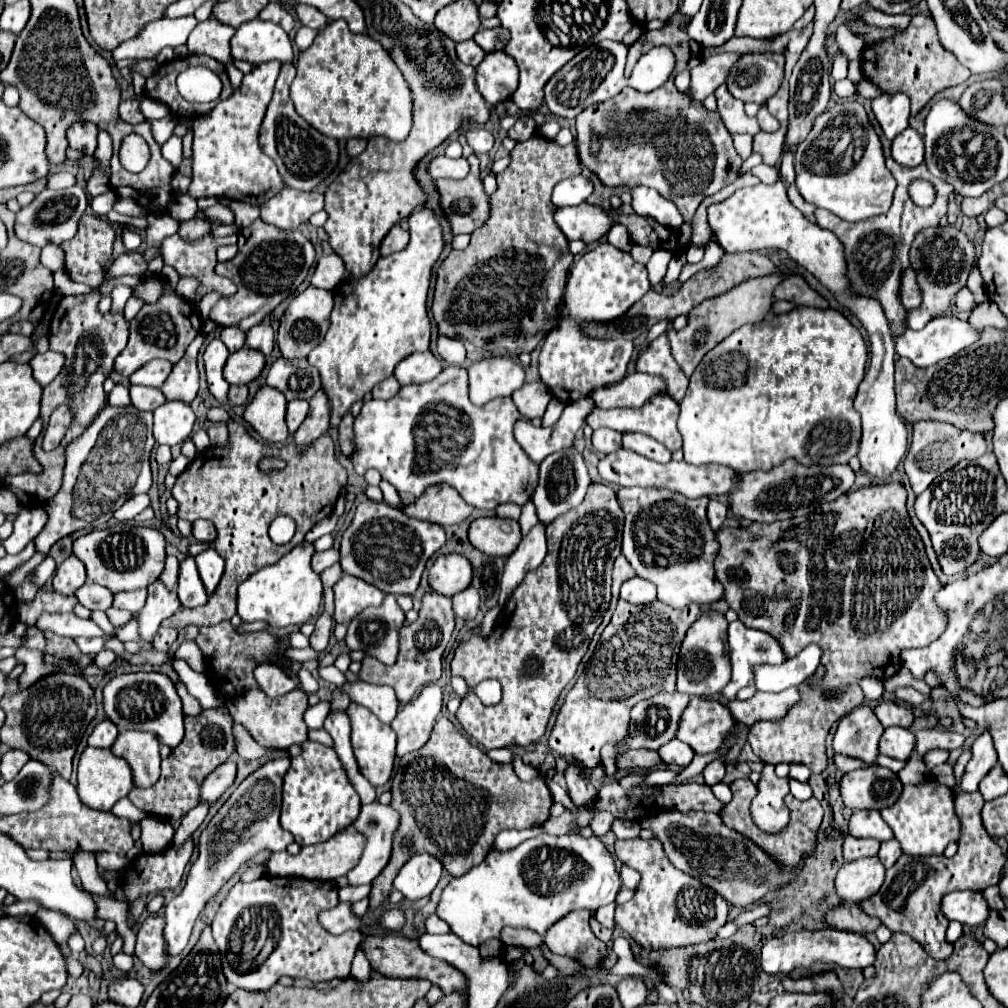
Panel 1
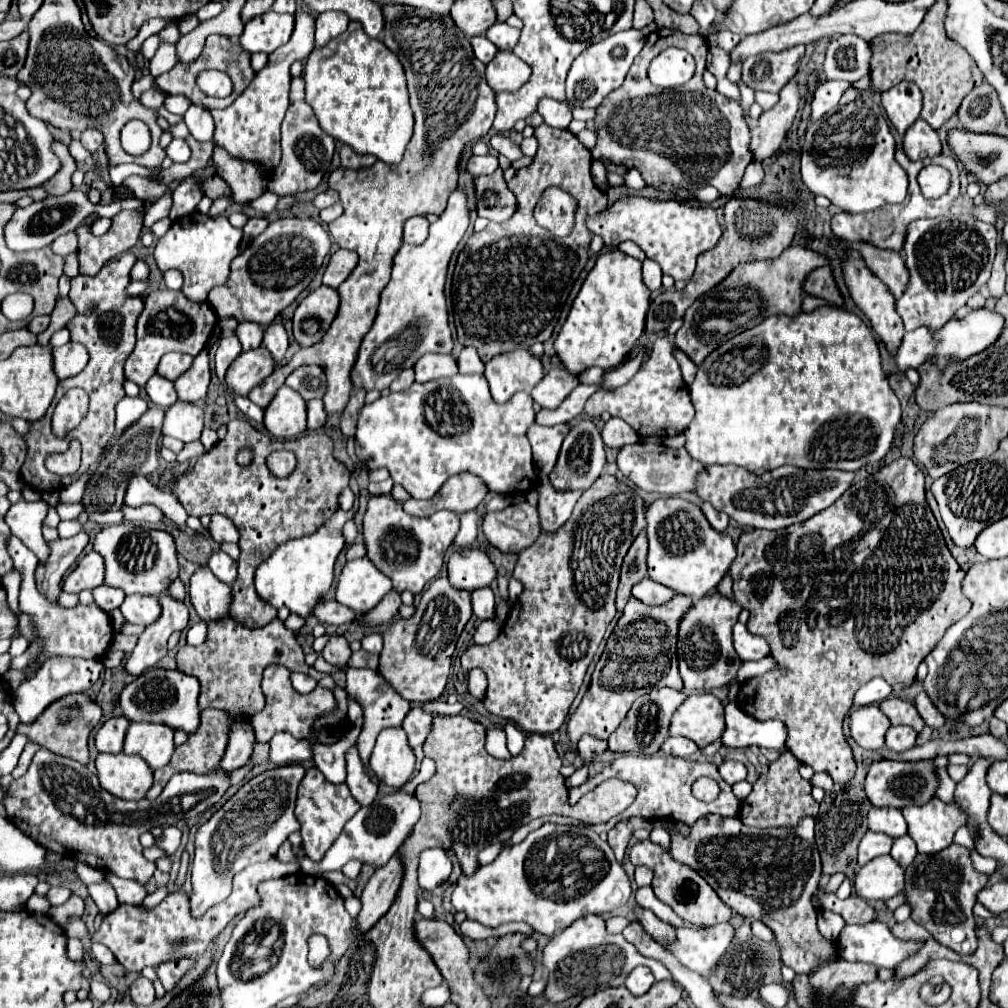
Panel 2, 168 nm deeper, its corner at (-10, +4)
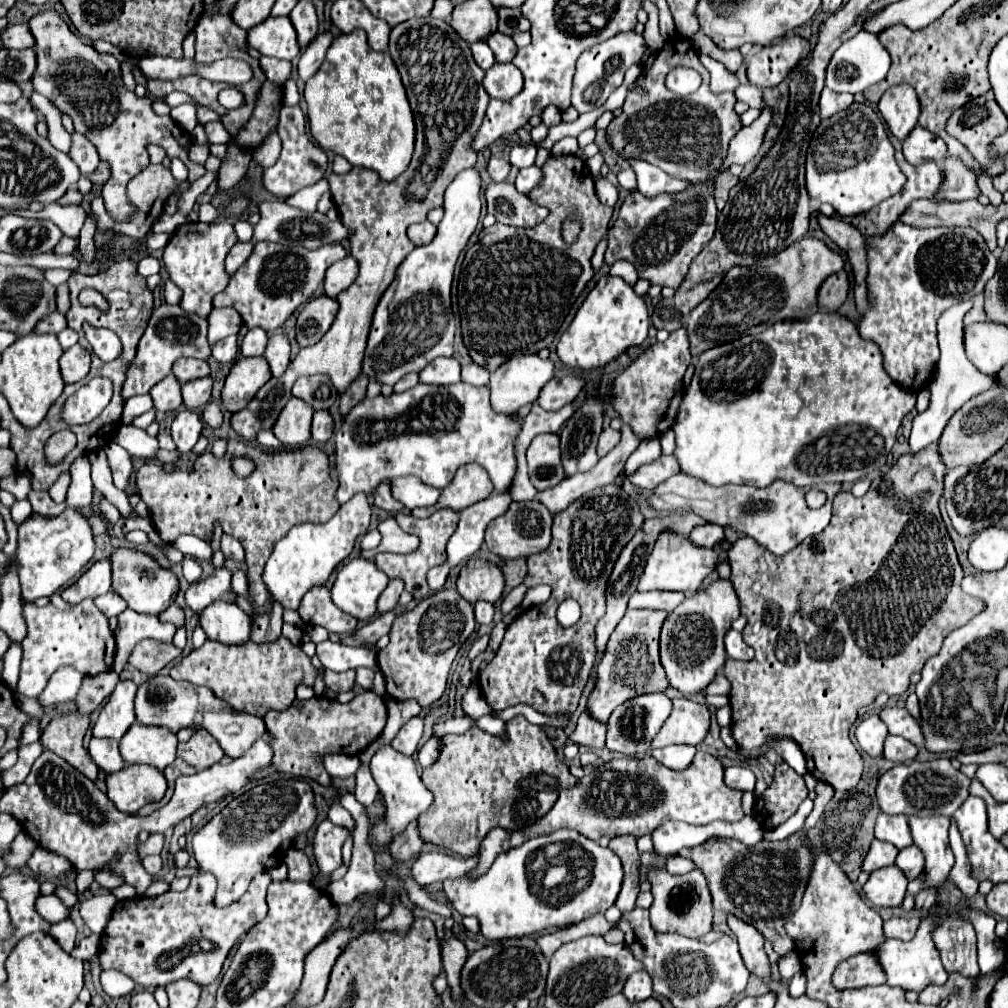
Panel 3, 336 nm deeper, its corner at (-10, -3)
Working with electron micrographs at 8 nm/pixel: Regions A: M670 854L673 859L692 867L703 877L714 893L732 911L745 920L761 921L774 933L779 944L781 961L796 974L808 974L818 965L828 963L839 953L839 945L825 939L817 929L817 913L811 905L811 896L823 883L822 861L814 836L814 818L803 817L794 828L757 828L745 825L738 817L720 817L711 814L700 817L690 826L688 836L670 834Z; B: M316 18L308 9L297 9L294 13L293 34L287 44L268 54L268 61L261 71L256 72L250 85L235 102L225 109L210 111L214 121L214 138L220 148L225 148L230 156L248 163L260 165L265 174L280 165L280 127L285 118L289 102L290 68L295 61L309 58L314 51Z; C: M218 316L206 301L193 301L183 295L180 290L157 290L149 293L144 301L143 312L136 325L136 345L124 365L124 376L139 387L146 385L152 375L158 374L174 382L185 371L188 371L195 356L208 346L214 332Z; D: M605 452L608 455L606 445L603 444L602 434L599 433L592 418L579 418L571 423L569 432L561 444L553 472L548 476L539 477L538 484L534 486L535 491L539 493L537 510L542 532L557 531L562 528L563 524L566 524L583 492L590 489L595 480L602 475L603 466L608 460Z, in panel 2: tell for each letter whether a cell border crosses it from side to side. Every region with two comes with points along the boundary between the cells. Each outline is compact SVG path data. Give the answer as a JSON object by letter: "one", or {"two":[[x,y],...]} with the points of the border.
{"A":"one","B":"one","C":{"two":[[194,357],[185,352],[169,351],[159,360],[156,367],[157,373]]},"D":{"two":[[548,476],[550,482],[559,489],[578,488],[583,491]]}}

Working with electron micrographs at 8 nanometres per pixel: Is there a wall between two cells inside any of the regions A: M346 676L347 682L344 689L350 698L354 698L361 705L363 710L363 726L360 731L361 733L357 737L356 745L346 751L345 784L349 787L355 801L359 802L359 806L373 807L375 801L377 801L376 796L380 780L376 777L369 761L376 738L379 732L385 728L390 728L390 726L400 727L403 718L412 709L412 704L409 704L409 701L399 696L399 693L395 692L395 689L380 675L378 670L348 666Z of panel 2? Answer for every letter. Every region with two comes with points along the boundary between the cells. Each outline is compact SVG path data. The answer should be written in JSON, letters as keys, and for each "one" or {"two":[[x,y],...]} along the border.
{"A":{"two":[[355,745],[358,757],[362,762],[362,767],[377,786]]}}

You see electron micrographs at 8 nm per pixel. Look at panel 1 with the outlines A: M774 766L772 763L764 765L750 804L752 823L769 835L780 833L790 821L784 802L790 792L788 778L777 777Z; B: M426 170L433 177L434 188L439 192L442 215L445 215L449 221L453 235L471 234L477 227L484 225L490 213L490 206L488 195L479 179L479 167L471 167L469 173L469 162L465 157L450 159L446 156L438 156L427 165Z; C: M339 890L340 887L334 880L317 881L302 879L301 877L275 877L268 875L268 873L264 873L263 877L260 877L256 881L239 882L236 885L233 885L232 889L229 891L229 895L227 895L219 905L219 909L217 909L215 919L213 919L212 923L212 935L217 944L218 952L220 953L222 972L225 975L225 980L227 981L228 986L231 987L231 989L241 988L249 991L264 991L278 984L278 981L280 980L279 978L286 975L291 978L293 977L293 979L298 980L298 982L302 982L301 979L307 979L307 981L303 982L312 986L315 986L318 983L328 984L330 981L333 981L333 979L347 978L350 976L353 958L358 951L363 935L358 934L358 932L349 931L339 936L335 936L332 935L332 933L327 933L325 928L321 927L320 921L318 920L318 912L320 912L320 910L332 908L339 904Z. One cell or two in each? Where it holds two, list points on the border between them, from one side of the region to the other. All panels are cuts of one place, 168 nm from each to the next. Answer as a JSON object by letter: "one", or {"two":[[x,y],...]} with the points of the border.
{"A":"one","B":{"two":[[469,173],[459,179],[439,177],[434,180]]},"C":"one"}

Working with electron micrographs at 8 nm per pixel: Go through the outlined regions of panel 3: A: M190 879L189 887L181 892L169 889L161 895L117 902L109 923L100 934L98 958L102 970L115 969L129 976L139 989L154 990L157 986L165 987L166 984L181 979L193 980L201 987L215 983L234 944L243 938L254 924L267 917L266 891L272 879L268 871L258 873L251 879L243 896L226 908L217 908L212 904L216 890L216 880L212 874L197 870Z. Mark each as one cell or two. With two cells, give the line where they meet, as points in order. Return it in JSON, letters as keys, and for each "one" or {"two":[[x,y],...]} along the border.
{"A":"one"}

